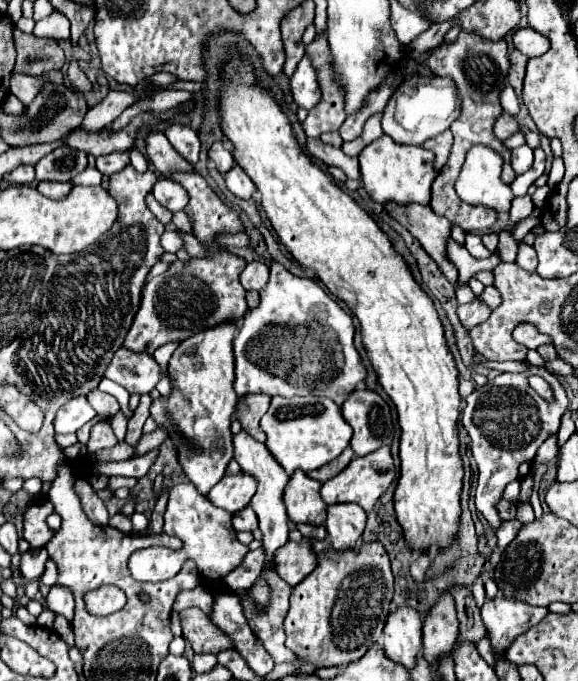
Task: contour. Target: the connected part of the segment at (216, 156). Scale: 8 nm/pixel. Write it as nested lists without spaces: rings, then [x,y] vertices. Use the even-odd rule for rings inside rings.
[[[216,141],[216,143],[210,147],[208,155],[210,155],[210,159],[216,163],[216,169],[218,169],[222,175],[228,173],[228,171],[234,167],[234,157],[232,157],[230,151],[224,149],[222,141]]]

